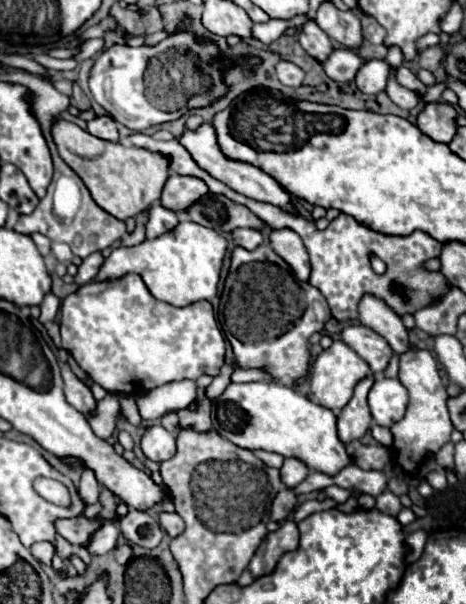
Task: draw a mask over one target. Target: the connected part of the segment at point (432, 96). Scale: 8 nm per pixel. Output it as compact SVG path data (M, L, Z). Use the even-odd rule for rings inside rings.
M435 84L435 86L429 86L423 94L417 94L419 98L419 104L429 104L429 102L439 102L441 100L441 92L445 90L445 84Z

